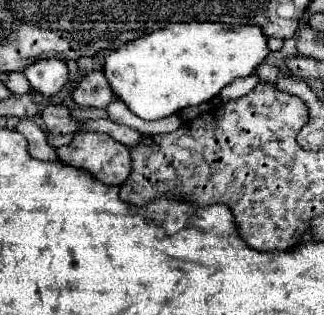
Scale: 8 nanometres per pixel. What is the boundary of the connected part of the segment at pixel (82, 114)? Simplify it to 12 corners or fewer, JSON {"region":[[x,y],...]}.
{"region":[[71,108],[75,120],[107,118],[105,110],[99,108]]}

